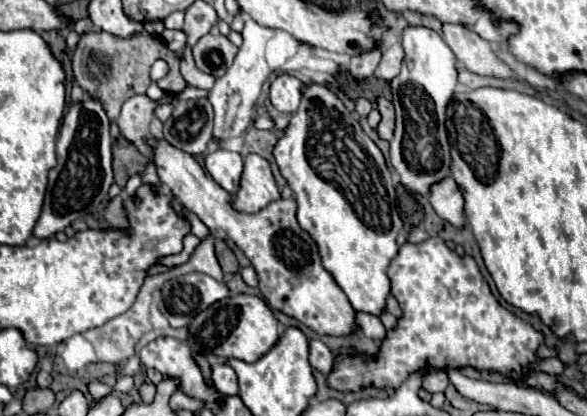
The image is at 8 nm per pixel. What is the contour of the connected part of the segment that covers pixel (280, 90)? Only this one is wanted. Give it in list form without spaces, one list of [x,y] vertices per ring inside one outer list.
[[[277,75],[269,89],[271,103],[283,113],[295,113],[301,103],[301,81],[293,75]]]

